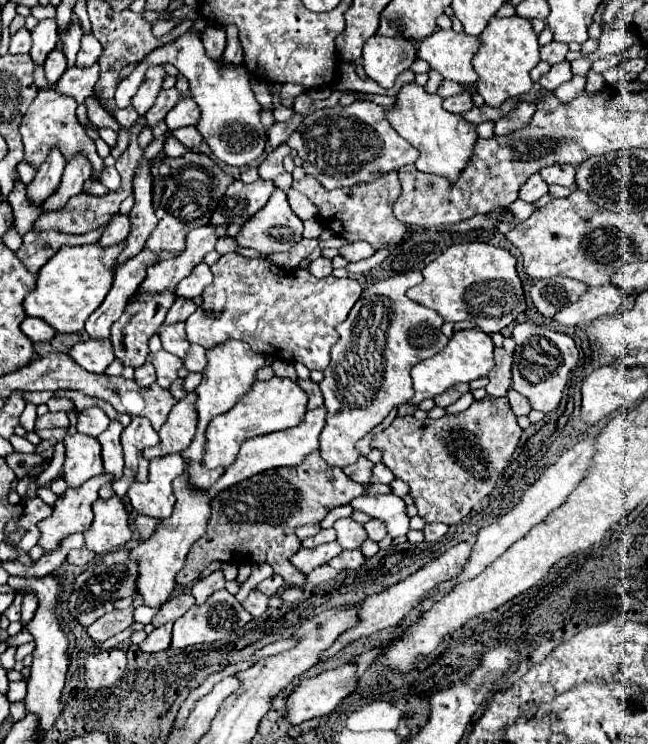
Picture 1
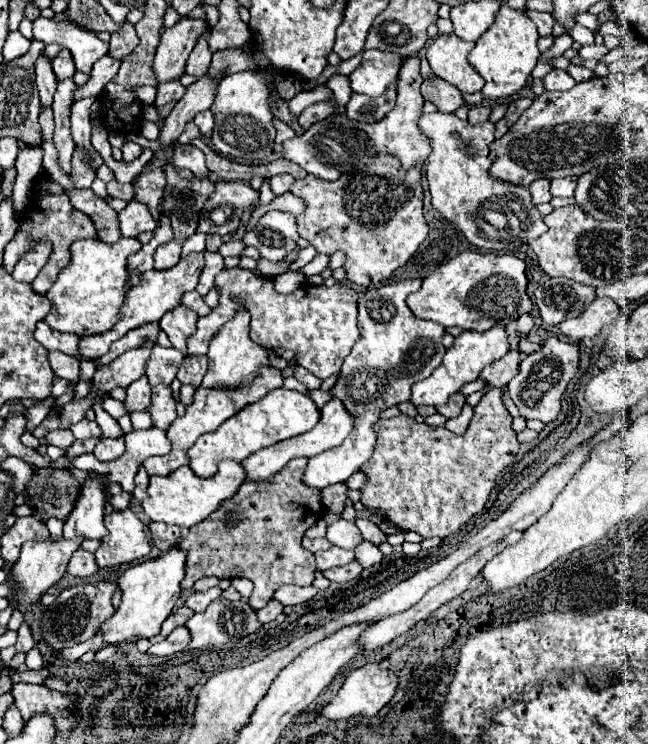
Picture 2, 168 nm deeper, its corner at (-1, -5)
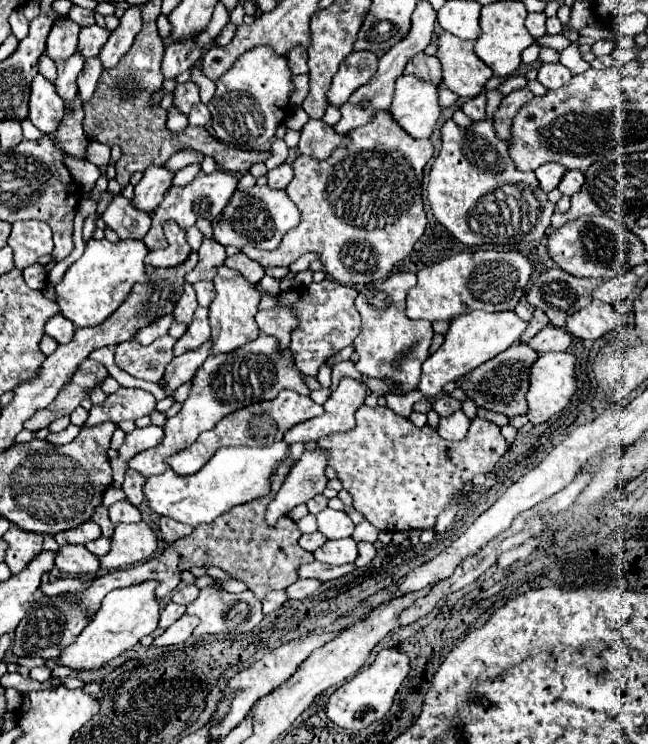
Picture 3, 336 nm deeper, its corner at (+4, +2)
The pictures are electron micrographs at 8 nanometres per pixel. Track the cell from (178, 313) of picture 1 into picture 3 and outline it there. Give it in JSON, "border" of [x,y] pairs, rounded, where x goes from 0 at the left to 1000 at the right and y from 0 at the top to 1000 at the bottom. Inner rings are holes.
{"border":[[[309,378],[309,380],[299,380],[296,386],[299,386],[302,397],[306,397],[306,410],[309,413],[321,413],[330,405],[333,391],[330,391],[327,378]]]}

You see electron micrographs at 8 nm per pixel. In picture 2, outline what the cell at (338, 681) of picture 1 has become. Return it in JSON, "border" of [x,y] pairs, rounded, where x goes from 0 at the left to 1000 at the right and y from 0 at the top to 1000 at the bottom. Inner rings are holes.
{"border":[[[569,890],[569,892],[545,901],[535,909],[532,919],[526,922],[526,927],[520,930],[520,935],[514,938],[514,944],[505,946],[495,954],[495,962],[508,965],[508,968],[539,968],[539,965],[548,965],[548,962],[576,965],[606,938],[606,933],[613,927],[613,919],[616,919],[616,911],[613,911],[613,906],[606,901],[594,898],[591,892]]]}

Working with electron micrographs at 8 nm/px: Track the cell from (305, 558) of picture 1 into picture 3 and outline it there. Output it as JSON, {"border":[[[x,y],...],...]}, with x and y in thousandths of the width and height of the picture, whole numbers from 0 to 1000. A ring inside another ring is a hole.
{"border":[[[543,722],[503,727],[494,738],[485,741],[485,749],[497,757],[506,757],[506,759],[546,757],[549,746],[552,746],[552,738],[549,738],[549,727]]]}

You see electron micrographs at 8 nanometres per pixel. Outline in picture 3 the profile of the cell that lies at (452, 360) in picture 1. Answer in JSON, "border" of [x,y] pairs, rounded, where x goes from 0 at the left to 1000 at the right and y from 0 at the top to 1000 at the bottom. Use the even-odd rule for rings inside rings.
{"border":[[[731,418],[719,421],[713,426],[701,426],[694,431],[694,442],[685,450],[682,466],[667,474],[657,488],[651,491],[651,507],[645,515],[645,526],[657,534],[673,534],[682,528],[682,520],[691,512],[704,512],[707,507],[725,501],[738,491],[750,488],[753,483],[765,480],[769,474],[781,472],[806,445],[812,442],[812,431],[806,431],[793,418],[778,418],[778,421],[750,421],[750,418]]]}

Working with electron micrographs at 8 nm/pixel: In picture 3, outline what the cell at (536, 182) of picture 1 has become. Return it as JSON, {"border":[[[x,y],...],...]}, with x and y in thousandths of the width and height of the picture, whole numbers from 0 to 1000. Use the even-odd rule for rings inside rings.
{"border":[[[843,219],[843,222],[836,222],[833,227],[824,230],[824,235],[833,246],[833,254],[840,259],[849,259],[852,254],[861,251],[861,243],[867,241],[867,233],[873,233],[873,227],[867,227],[867,222],[855,222],[855,219]]]}

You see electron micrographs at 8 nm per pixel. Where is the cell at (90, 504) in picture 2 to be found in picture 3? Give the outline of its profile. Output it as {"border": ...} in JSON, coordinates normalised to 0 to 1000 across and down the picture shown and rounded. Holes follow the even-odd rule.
{"border":[[[136,698],[136,700],[130,700],[127,706],[120,706],[120,708],[114,708],[114,711],[102,711],[102,714],[96,714],[96,716],[86,716],[83,724],[86,724],[86,730],[96,735],[96,733],[102,733],[102,730],[130,733],[133,727],[151,724],[154,719],[157,719],[154,708],[151,708],[142,698]]]}

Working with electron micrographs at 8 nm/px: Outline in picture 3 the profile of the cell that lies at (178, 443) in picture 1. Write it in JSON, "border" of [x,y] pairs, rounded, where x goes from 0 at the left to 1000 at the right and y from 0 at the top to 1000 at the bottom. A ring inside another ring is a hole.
{"border":[[[401,448],[395,458],[380,464],[380,469],[367,469],[367,474],[352,474],[349,480],[321,480],[321,485],[299,504],[293,531],[284,539],[278,555],[256,566],[253,593],[235,603],[213,609],[201,620],[201,628],[216,633],[222,641],[231,641],[238,636],[253,636],[253,630],[259,628],[253,617],[272,612],[278,603],[293,601],[312,579],[327,577],[343,560],[373,547],[383,547],[398,539],[423,536],[432,523],[451,523],[466,531],[478,528],[478,523],[463,509],[454,485],[426,477],[426,456],[417,450]]]}

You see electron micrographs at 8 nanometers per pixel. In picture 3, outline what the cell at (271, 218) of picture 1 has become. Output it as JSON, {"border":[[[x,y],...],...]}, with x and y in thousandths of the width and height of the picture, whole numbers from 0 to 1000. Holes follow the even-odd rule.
{"border":[[[392,249],[383,259],[364,257],[343,289],[346,294],[330,308],[330,319],[336,327],[361,329],[361,332],[389,329],[404,337],[426,335],[435,319],[463,297],[463,286],[457,276],[448,270],[448,265],[438,257],[423,257],[417,251],[398,251],[398,249]]]}

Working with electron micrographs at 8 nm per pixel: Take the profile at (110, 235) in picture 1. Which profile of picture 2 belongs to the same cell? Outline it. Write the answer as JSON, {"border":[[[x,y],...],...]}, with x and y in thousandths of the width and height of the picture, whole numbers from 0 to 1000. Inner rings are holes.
{"border":[[[202,269],[187,285],[184,285],[184,304],[190,317],[211,317],[224,309],[239,309],[242,306],[242,296],[233,290],[230,280],[215,272],[215,269]]]}

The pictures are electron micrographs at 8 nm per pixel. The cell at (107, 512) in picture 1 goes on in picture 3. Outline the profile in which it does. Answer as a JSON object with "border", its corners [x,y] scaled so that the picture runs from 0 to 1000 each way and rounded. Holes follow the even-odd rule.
{"border":[[[182,703],[176,708],[170,741],[154,751],[157,765],[182,765],[198,762],[216,754],[225,754],[244,735],[244,724],[238,714],[222,703]]]}

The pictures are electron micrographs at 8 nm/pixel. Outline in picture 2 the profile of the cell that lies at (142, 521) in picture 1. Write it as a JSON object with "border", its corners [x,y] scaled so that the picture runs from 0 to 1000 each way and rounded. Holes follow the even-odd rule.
{"border":[[[233,702],[230,712],[233,712],[236,731],[248,742],[264,739],[276,728],[276,723],[279,723],[279,710],[270,710],[270,707],[261,707],[261,704],[252,704],[252,702]]]}

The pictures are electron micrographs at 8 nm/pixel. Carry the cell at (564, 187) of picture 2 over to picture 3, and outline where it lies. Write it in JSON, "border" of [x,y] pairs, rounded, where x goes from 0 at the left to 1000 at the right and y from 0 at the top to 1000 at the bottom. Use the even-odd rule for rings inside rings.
{"border":[[[877,230],[877,233],[867,238],[861,254],[864,254],[867,262],[886,262],[886,259],[898,251],[898,243],[901,243],[901,235],[898,235],[895,230]]]}

